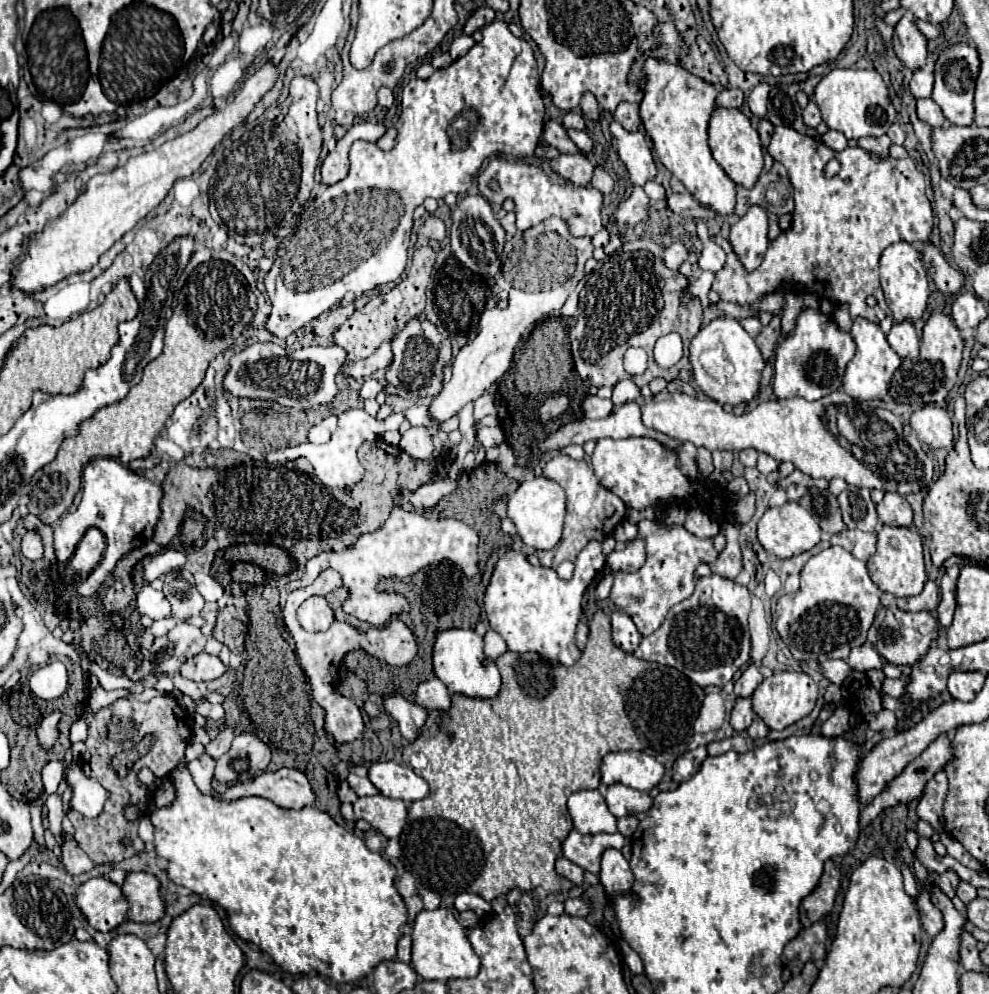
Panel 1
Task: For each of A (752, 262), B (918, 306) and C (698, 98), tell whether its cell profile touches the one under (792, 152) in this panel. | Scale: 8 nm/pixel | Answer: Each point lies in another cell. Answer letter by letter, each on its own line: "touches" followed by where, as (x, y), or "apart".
A: touches (757, 266)
B: touches (878, 272)
C: apart

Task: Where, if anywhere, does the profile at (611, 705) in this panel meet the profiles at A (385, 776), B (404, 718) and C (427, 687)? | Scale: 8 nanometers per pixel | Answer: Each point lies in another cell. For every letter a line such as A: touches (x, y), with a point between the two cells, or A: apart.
A: touches (428, 790)
B: touches (422, 730)
C: touches (444, 711)

